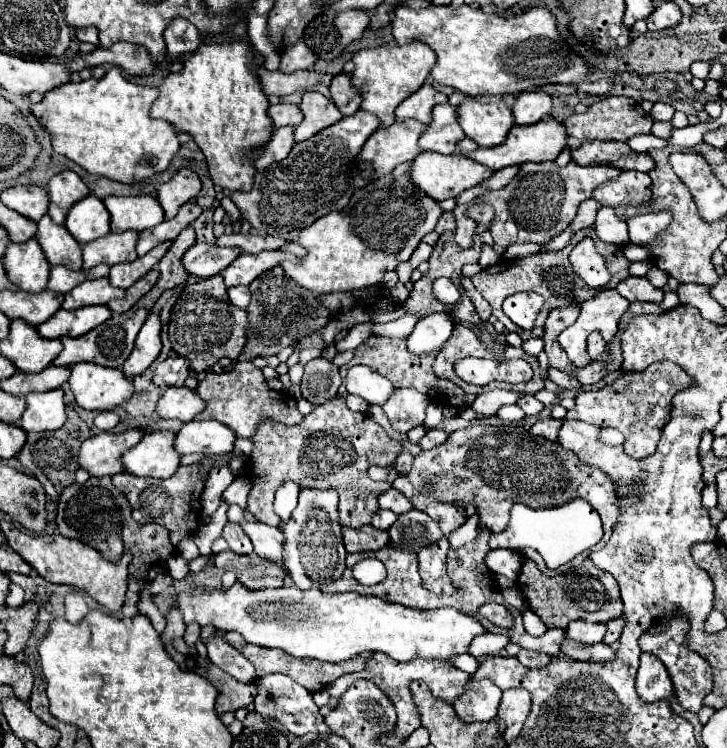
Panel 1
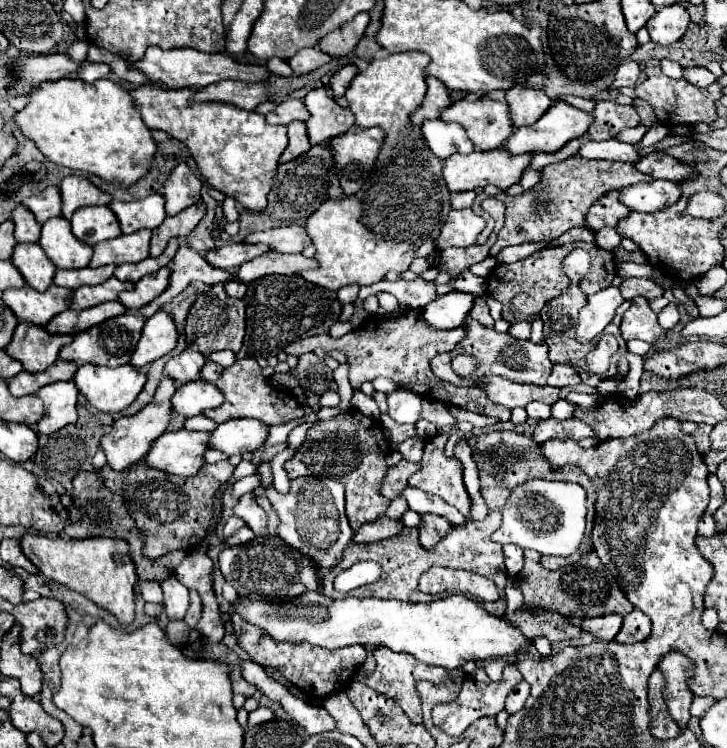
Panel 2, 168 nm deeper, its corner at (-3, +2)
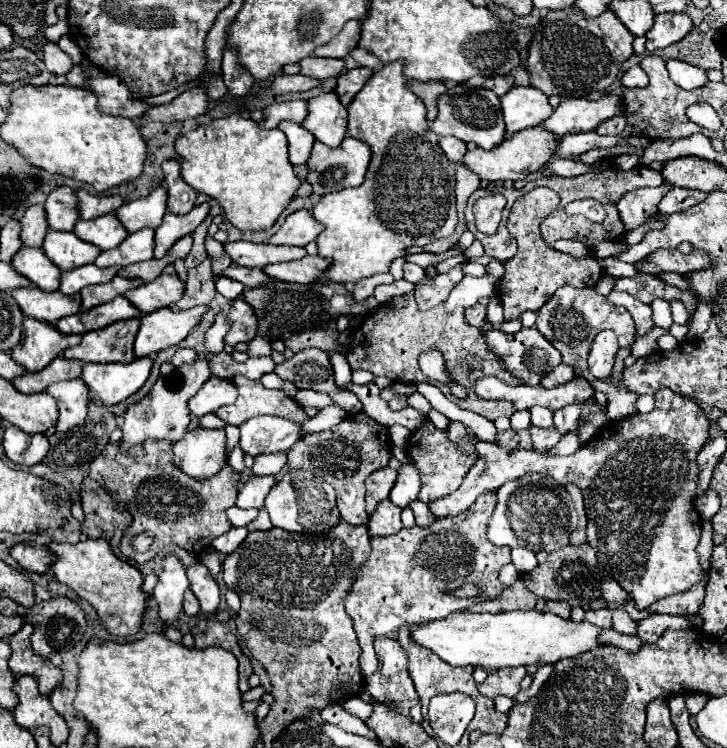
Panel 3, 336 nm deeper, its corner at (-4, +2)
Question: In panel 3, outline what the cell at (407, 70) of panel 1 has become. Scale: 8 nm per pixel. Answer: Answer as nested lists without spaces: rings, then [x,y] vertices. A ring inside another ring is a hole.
[[[404,61],[386,63],[352,99],[348,105],[348,135],[368,143],[372,149],[366,179],[358,187],[324,195],[312,209],[314,219],[324,225],[324,231],[316,237],[318,255],[332,259],[332,265],[322,277],[334,283],[356,283],[364,277],[386,273],[394,259],[406,255],[408,247],[448,237],[454,233],[458,223],[454,165],[444,157],[444,151],[438,147],[438,135],[434,135],[426,123],[426,105],[406,85]]]

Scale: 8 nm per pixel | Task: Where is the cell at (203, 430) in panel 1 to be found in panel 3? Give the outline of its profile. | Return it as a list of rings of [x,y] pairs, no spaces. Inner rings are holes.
[[[252,417],[240,425],[240,449],[246,455],[288,451],[300,439],[300,425],[280,417]]]

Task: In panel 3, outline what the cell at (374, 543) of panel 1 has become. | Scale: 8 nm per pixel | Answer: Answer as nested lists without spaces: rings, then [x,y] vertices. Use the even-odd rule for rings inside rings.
[[[390,499],[380,501],[376,511],[370,515],[368,521],[368,535],[370,537],[388,537],[388,535],[396,535],[402,529],[402,521],[400,521],[400,507],[396,507]]]

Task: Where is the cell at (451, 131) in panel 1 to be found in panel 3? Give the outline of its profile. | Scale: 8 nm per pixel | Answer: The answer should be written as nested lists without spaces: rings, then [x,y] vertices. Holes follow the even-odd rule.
[[[440,137],[438,145],[446,153],[446,157],[450,161],[454,161],[454,163],[460,163],[460,159],[466,153],[466,143],[460,141],[460,139],[456,139],[456,137]]]

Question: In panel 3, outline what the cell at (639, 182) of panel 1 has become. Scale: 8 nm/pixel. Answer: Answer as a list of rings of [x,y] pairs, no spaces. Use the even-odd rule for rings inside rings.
[[[672,187],[670,193],[664,195],[664,199],[658,205],[660,213],[678,213],[684,209],[690,209],[692,205],[700,203],[706,199],[704,191],[694,191],[694,189],[682,189],[682,187]]]

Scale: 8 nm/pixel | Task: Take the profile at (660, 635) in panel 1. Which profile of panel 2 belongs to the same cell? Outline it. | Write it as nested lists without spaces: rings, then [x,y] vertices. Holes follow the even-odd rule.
[[[679,651],[667,653],[663,661],[659,663],[659,671],[665,679],[663,687],[663,699],[667,703],[667,709],[671,717],[675,717],[675,723],[685,731],[689,721],[689,705],[693,701],[693,693],[687,687],[687,679],[693,673],[693,663],[687,657],[681,657]]]

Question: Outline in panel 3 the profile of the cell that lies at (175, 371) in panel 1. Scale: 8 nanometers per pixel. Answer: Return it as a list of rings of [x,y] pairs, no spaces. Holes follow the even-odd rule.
[[[178,349],[176,353],[174,353],[174,357],[172,357],[172,365],[184,365],[184,363],[190,363],[190,361],[194,361],[194,357],[196,357],[196,351],[194,349]]]

